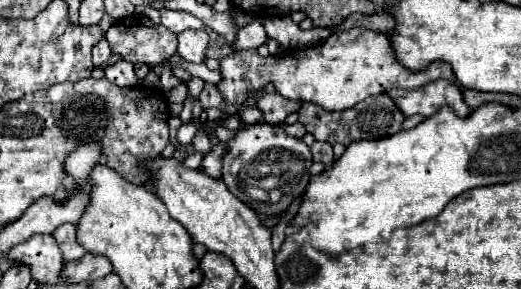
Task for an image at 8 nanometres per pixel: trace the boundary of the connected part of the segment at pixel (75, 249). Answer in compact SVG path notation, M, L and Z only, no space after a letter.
M65 223L65 225L59 225L55 231L53 231L53 237L63 253L63 259L81 259L87 251L77 243L77 237L75 237L75 225L71 223Z

